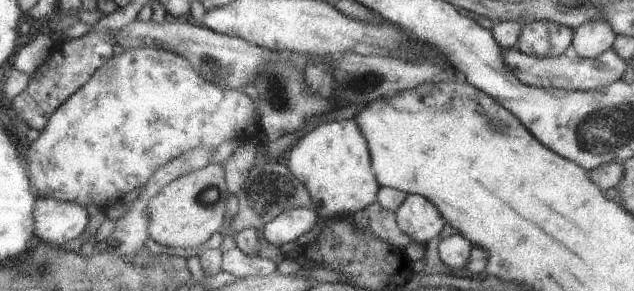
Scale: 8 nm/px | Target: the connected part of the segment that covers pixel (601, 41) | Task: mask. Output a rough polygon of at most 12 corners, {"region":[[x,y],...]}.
{"region":[[602,20],[572,30],[570,52],[594,59],[612,48],[615,33]]}

